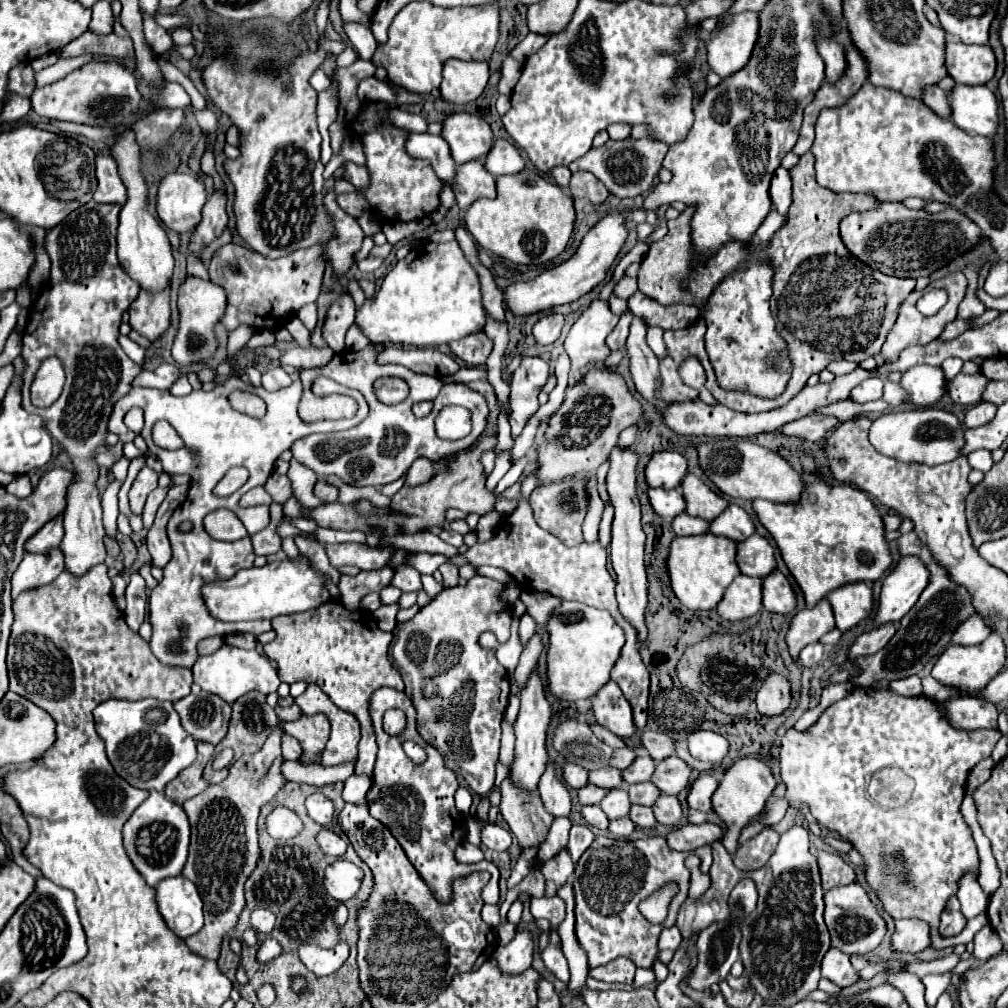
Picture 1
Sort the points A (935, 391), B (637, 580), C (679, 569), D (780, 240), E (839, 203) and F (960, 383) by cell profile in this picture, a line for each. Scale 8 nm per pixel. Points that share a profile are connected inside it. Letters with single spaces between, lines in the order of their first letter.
A
B
C
D E
F

